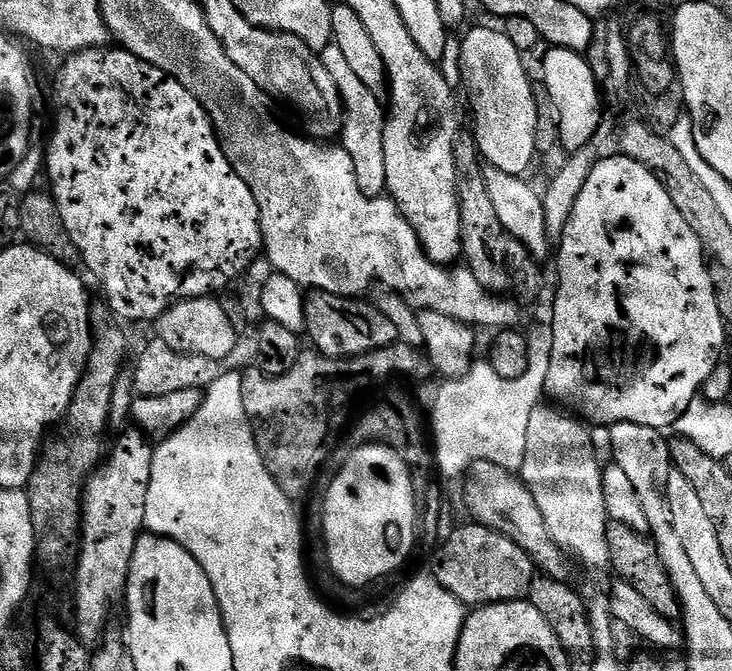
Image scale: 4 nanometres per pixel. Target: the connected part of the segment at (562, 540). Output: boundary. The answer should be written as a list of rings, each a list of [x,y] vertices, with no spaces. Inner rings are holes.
[[[538,406],[530,414],[526,458],[518,475],[534,496],[534,502],[538,502],[550,538],[554,538],[556,545],[571,559],[573,556],[582,567],[600,572],[609,567],[610,558],[606,546],[609,519],[606,498],[602,494],[604,468],[596,457],[591,431],[575,415],[556,406],[544,407]]]

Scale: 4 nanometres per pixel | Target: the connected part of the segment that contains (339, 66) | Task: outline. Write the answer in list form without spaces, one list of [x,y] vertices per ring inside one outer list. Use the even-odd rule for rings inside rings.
[[[331,43],[322,53],[326,71],[329,72],[331,83],[336,86],[342,101],[342,147],[350,154],[354,162],[354,174],[358,178],[358,186],[368,196],[381,195],[386,189],[386,154],[384,153],[384,122],[385,109],[380,108],[381,101],[364,88],[362,81],[350,70],[345,55],[336,43]]]

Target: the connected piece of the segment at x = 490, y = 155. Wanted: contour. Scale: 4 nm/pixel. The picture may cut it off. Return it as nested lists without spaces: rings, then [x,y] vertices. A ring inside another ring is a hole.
[[[478,26],[467,32],[460,46],[460,76],[470,104],[474,122],[473,137],[481,157],[493,168],[515,176],[525,175],[536,158],[534,126],[537,123],[537,106],[534,84],[531,84],[522,62],[523,55],[503,29]]]

